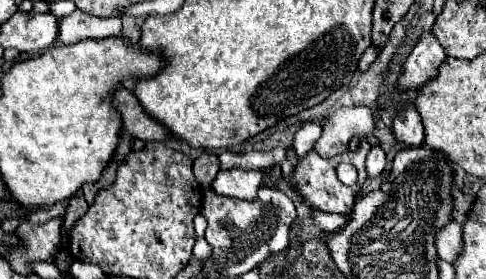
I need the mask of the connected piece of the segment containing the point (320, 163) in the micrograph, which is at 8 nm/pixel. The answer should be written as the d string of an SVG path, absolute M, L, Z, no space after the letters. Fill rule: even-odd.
M366 140L360 142L360 146L358 146L356 152L344 150L342 154L336 154L336 156L330 158L330 160L324 160L322 156L318 156L316 150L310 150L308 154L304 154L304 156L300 158L300 162L296 164L294 172L290 174L290 184L292 184L294 192L296 192L308 206L312 206L312 208L316 208L316 210L322 210L322 212L330 212L330 214L350 214L350 210L352 210L352 206L354 206L354 202L356 202L358 194L360 194L360 188L362 188L362 184L364 184L366 178L368 178L368 176L366 176L366 168L364 168L364 158L366 158L368 150L370 150L370 144L368 144ZM340 162L350 162L350 164L356 166L356 170L358 170L358 182L356 182L354 186L346 186L346 184L342 184L342 182L338 180L334 168L336 168Z

